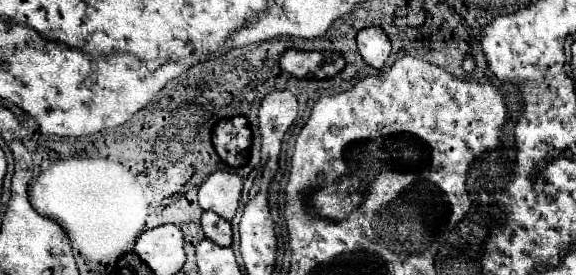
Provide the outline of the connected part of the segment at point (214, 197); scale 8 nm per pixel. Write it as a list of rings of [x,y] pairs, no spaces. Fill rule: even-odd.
[[[215,171],[199,187],[199,205],[205,211],[215,211],[223,219],[231,221],[243,189],[243,179],[233,171]]]

